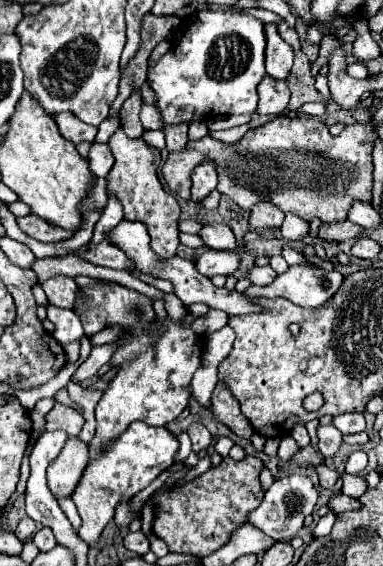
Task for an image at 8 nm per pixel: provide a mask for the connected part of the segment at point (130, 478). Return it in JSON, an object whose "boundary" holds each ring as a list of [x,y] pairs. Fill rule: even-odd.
{"boundary":[[[134,422],[114,442],[110,442],[94,460],[86,464],[78,486],[72,492],[72,500],[82,518],[78,536],[94,546],[100,540],[104,526],[114,518],[114,510],[120,502],[130,500],[144,490],[158,474],[172,466],[172,458],[178,452],[178,440],[166,428],[154,428],[142,422]]]}

